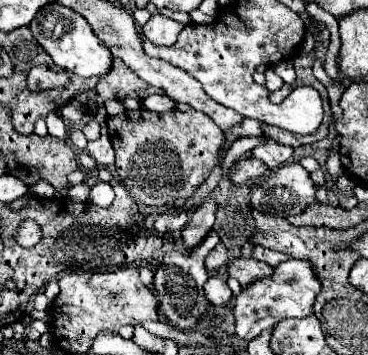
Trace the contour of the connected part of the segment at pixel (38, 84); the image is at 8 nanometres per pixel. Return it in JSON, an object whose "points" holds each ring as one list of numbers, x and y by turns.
{"points":[[37,65,29,71,29,89,31,93,39,93,51,87,65,87,69,79,65,73,55,73,45,65]]}

